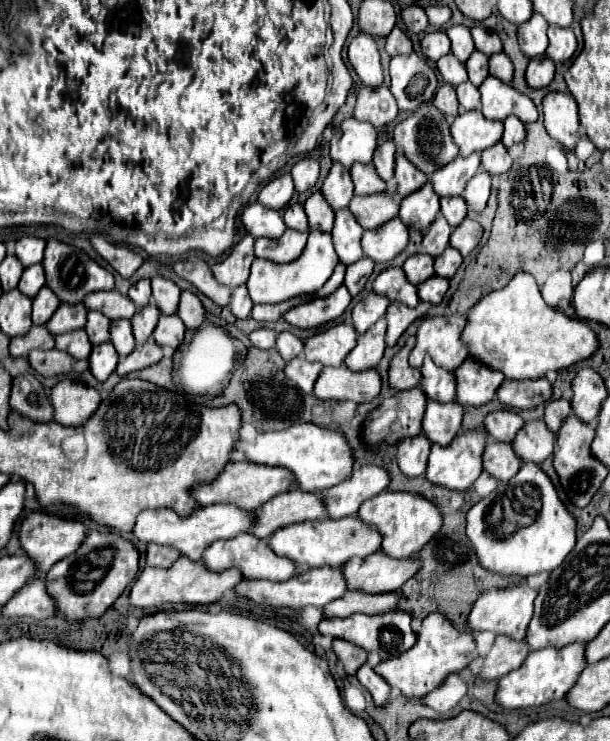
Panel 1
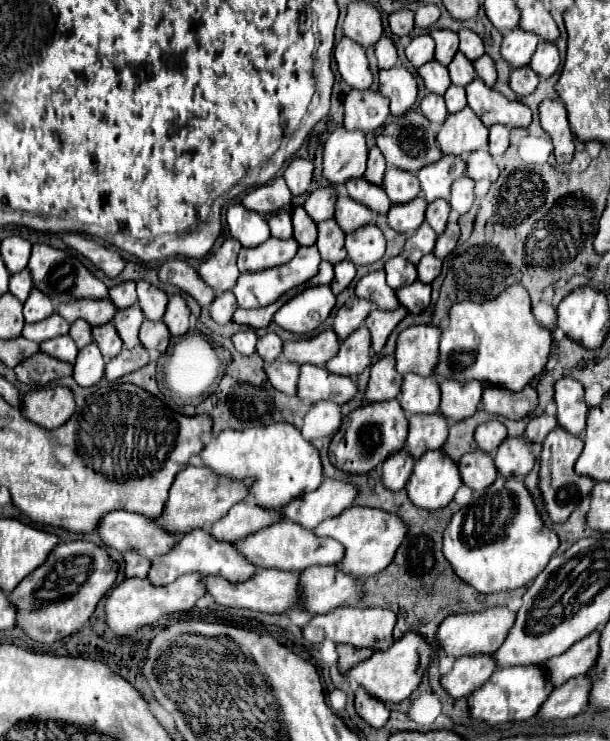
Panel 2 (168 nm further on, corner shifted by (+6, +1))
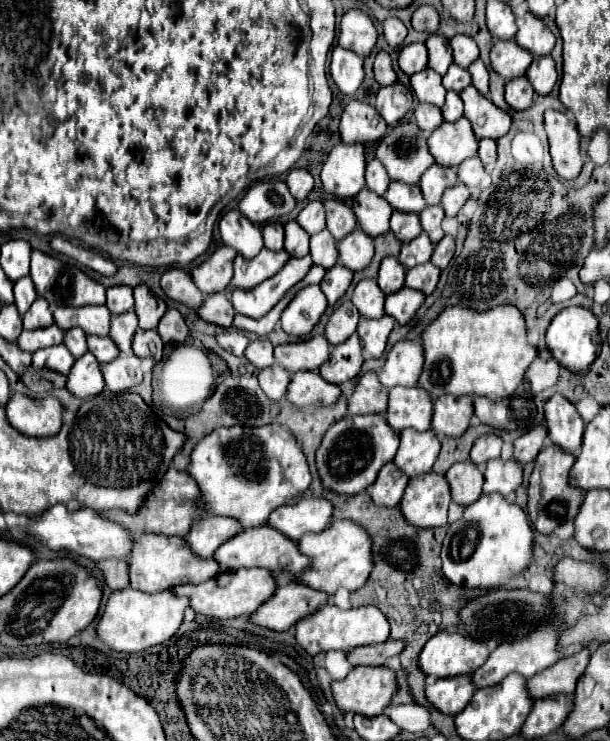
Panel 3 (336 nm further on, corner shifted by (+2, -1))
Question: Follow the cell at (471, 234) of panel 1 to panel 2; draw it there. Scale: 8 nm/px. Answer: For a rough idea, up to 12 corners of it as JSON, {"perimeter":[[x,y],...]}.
{"perimeter":[[448,223],[436,241],[434,255],[444,259],[460,237],[458,223]]}

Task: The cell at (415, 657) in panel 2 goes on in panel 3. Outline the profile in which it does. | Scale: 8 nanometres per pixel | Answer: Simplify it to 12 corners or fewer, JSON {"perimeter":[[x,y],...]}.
{"perimeter":[[354,667],[332,683],[344,713],[384,713],[398,691],[396,671]]}

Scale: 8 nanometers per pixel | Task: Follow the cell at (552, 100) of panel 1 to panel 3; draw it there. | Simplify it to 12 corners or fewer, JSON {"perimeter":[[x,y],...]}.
{"perimeter":[[568,115],[544,119],[554,169],[574,179],[582,169],[580,135]]}

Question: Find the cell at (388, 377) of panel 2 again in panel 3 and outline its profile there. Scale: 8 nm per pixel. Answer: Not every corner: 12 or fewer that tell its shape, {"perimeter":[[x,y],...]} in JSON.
{"perimeter":[[374,371],[356,379],[352,415],[384,413],[388,389]]}

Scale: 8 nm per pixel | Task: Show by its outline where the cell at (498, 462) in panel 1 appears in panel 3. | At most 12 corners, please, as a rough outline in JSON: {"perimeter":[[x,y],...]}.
{"perimeter":[[470,461],[446,471],[452,501],[466,507],[482,495],[484,473]]}

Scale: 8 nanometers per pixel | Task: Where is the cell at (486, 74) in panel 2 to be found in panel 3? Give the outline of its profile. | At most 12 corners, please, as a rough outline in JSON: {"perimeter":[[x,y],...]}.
{"perimeter":[[476,59],[468,71],[472,85],[488,97],[488,69]]}

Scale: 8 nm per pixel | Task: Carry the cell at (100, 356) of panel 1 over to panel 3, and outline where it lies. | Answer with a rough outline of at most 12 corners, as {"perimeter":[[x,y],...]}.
{"perimeter":[[82,355],[68,373],[66,389],[90,397],[104,389],[100,363]]}

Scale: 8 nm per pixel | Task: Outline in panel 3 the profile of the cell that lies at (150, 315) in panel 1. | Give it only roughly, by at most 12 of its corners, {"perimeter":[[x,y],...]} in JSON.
{"perimeter":[[134,311],[112,317],[110,337],[132,355],[132,335],[138,329]]}

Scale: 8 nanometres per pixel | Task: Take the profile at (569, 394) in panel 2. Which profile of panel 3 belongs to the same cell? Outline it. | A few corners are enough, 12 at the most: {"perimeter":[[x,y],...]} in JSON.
{"perimeter":[[562,395],[546,401],[550,441],[578,455],[586,423]]}

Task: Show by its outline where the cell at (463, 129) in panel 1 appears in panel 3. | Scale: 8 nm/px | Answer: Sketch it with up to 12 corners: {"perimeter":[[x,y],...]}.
{"perimeter":[[466,117],[442,123],[428,145],[436,163],[460,165],[478,155]]}

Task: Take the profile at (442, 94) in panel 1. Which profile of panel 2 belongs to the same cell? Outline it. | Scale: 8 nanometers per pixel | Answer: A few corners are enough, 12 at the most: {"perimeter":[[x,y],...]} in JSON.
{"perimeter":[[428,93],[420,111],[432,129],[438,129],[448,117],[444,97]]}

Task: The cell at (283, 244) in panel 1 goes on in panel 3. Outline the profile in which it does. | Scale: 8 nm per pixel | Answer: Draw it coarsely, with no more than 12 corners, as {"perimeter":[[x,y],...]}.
{"perimeter":[[288,251],[236,257],[232,287],[252,289],[278,273]]}

